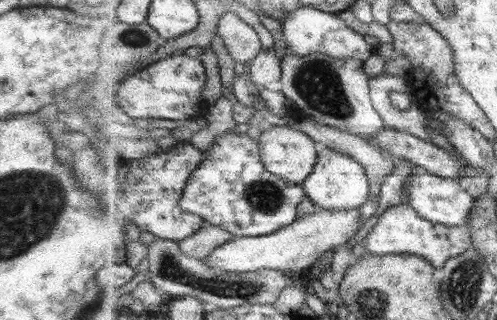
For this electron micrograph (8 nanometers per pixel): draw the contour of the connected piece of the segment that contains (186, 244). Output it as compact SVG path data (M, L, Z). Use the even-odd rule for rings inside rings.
M206 223L201 230L191 237L182 239L178 244L185 255L204 261L220 245L231 241L234 237L234 233L221 226Z

